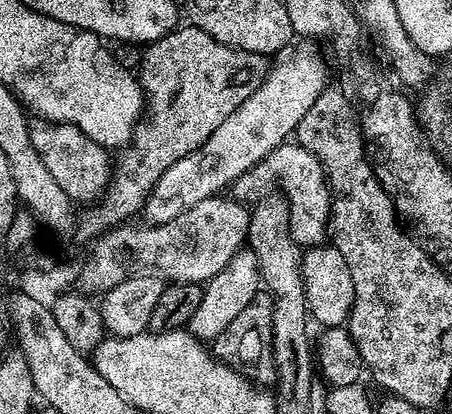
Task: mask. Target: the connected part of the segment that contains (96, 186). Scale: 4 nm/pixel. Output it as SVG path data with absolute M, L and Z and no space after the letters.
M35 118L30 121L30 126L33 150L37 150L41 162L45 162L45 167L49 169L49 174L53 174L57 186L65 190L72 202L95 202L106 193L113 171L112 157L107 157L110 156L108 149L93 142L93 138L89 138L72 124L56 124L50 120Z

